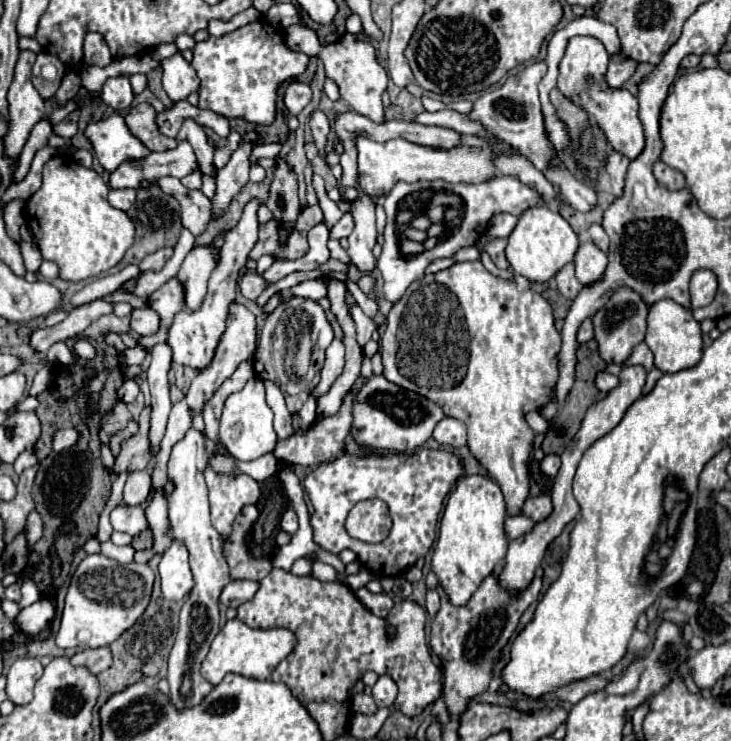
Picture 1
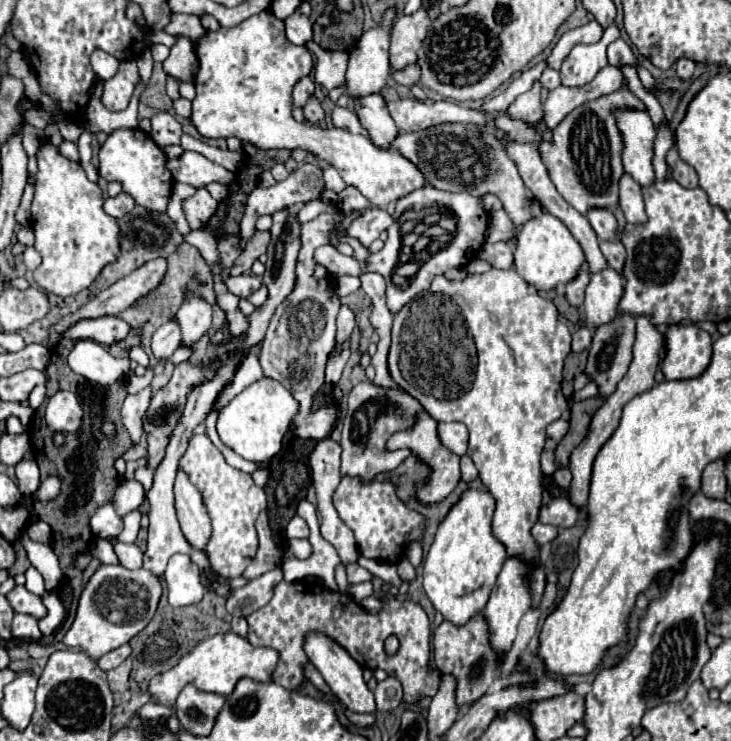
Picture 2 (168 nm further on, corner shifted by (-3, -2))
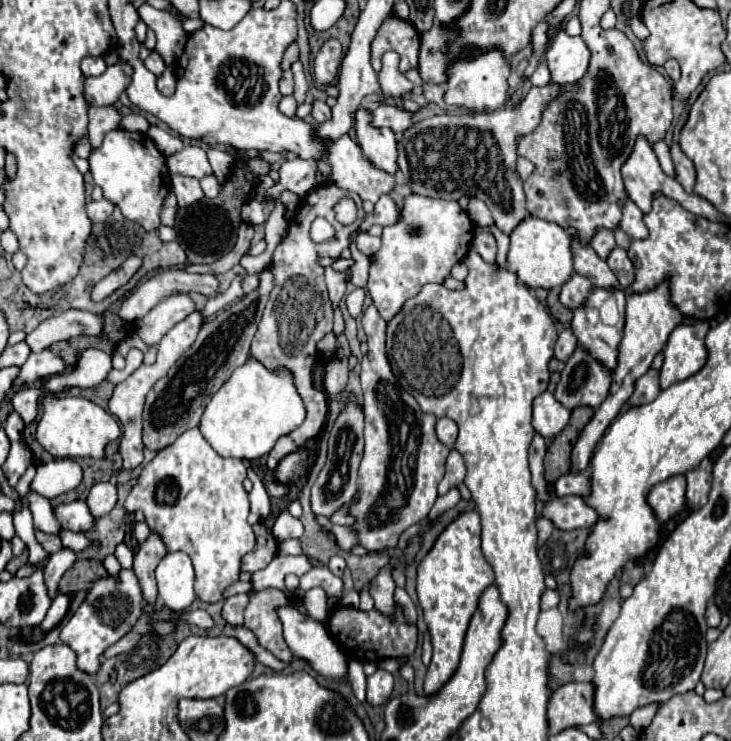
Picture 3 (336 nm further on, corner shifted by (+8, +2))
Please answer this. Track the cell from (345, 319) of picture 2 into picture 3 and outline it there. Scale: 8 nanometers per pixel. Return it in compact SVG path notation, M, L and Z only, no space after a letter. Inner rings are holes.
M330 266L326 268L326 286L328 286L328 292L330 292L330 300L332 300L332 308L336 310L338 308L338 304L340 304L340 300L342 300L342 296L346 294L346 276L344 274L340 274L340 272L336 272L336 270L332 270Z

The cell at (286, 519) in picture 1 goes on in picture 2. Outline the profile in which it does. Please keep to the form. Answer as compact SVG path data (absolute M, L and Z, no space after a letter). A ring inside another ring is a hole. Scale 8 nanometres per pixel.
M293 516L287 524L287 538L309 538L309 528L301 516Z

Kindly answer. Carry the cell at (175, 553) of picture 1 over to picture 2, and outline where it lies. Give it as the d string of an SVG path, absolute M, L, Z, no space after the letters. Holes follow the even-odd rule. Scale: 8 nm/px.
M187 554L171 556L163 580L169 590L169 604L175 608L199 604L207 592L207 588L201 584L197 564L193 564Z

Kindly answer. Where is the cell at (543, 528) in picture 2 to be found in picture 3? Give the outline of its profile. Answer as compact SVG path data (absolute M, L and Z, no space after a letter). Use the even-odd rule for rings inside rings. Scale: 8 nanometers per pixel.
M538 518L538 520L536 520L536 526L538 526L538 544L542 546L542 544L548 540L548 536L552 534L554 524L552 524L548 518Z

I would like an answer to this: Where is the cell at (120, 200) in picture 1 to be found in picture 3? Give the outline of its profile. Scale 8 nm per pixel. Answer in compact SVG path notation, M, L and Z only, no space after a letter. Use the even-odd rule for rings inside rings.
M102 198L98 202L92 200L86 206L86 212L88 212L88 216L90 216L92 222L104 222L112 214L112 210L114 210L114 204L110 200L106 200L106 198Z

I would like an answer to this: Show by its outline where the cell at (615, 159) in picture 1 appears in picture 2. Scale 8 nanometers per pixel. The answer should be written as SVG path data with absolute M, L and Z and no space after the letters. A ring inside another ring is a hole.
M623 174L621 184L619 184L619 206L627 218L629 224L643 224L647 220L645 206L643 206L643 194L641 186L627 174Z

